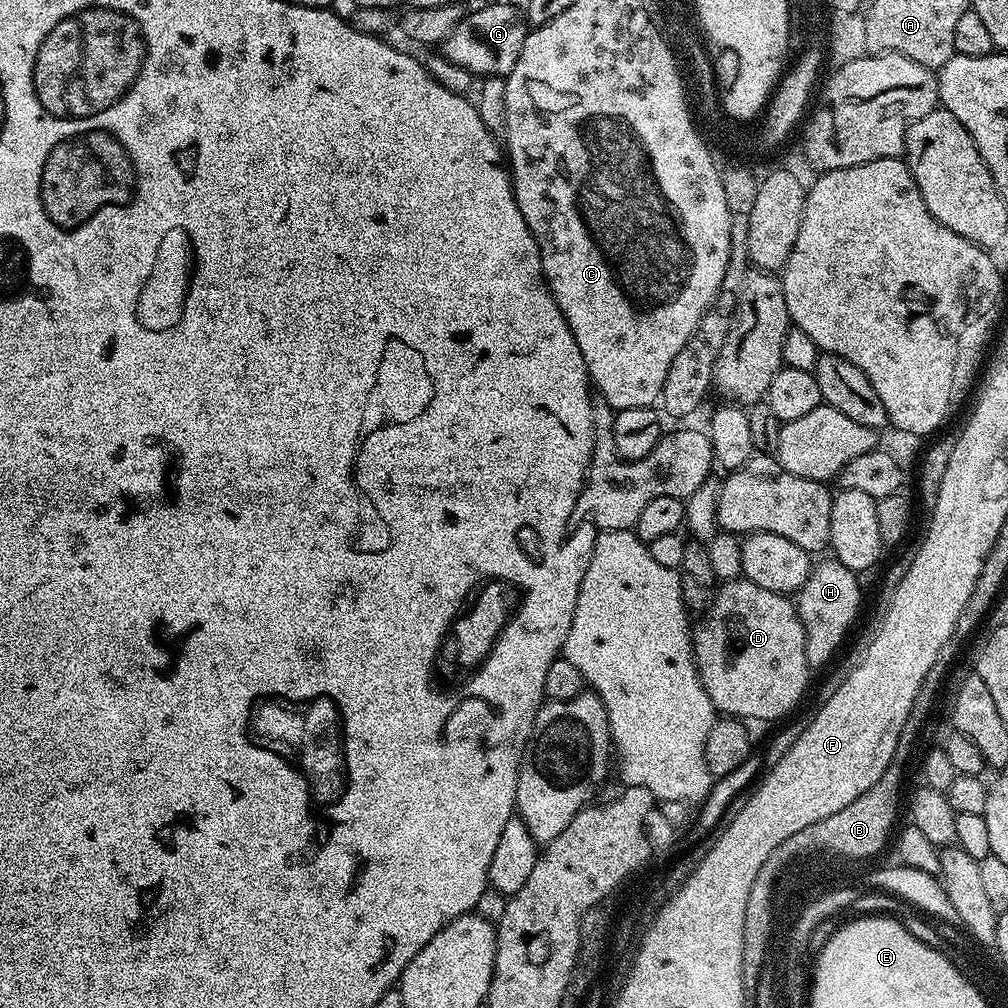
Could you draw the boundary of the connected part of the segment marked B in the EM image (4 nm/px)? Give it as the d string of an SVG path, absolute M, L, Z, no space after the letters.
M893 762L893 764L890 765L890 767L886 769L885 772L882 774L882 778L878 778L878 782L874 782L874 786L870 790L866 790L866 794L862 794L854 802L850 802L850 806L846 806L848 812L846 812L845 810L838 810L838 812L840 813L840 816L837 816L837 814L834 814L830 818L826 818L826 820L828 821L828 824L826 824L823 820L818 821L819 827L816 828L812 834L814 843L830 846L831 849L840 850L844 858L850 858L850 856L853 856L854 859L860 860L863 858L863 856L878 855L879 852L883 850L884 843L887 842L888 835L890 835L892 832L892 827L894 827L896 824L896 807L898 807L900 804L900 779L902 779L903 776L904 776L904 772L902 769L899 768L899 763Z

